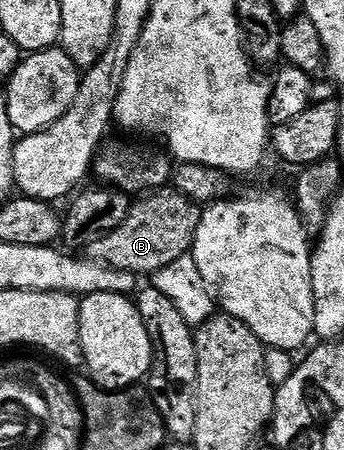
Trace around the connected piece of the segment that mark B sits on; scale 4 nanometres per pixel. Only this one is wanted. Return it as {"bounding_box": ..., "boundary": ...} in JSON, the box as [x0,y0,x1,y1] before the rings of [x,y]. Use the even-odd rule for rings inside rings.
{"bounding_box":[87,188,201,276],"boundary":[[[161,188],[138,198],[141,199],[130,205],[127,220],[123,220],[119,228],[95,240],[87,248],[87,254],[94,262],[102,262],[116,270],[152,276],[192,251],[201,210],[195,208],[193,200],[174,188]]]}

